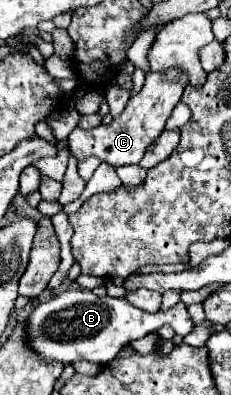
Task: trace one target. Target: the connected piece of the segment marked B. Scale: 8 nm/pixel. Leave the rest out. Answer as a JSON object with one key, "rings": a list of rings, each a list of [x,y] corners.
{"rings":[[[72,288],[32,310],[32,314],[26,318],[26,342],[28,348],[44,364],[74,364],[80,360],[88,360],[104,366],[112,362],[124,346],[150,332],[156,332],[162,324],[170,324],[180,336],[186,336],[194,330],[194,322],[186,312],[186,306],[180,302],[168,312],[148,314],[140,308],[134,308],[124,298],[98,298],[90,290]]]}

